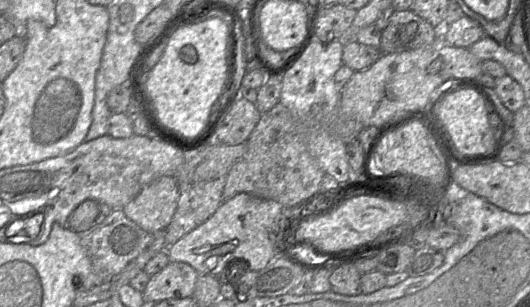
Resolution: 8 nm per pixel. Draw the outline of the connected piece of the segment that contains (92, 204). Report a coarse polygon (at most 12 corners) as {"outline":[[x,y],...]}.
{"outline":[[87,199],[73,210],[66,226],[85,234],[112,209]]}

